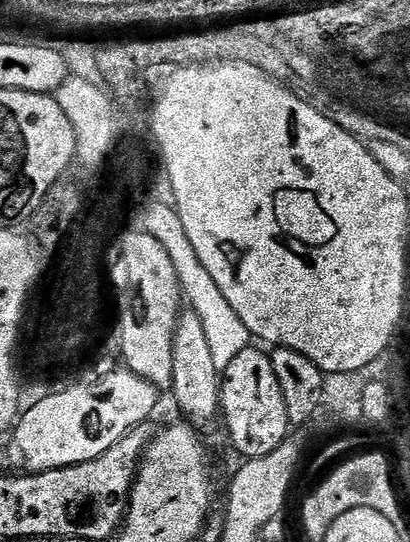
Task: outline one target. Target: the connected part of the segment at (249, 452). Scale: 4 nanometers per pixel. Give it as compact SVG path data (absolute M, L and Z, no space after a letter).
M257 346L243 350L236 359L221 373L222 406L221 419L226 420L230 431L230 440L242 458L255 460L272 454L291 435L292 425L288 410L284 406L284 390L276 379L276 370L272 370L269 355L261 352Z

